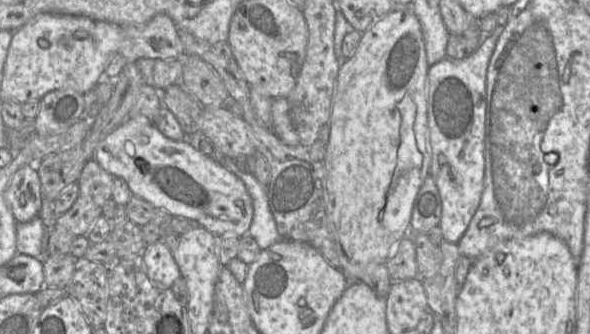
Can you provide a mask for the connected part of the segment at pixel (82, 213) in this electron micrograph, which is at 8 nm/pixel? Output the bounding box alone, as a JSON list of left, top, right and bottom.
[55,160,114,236]

